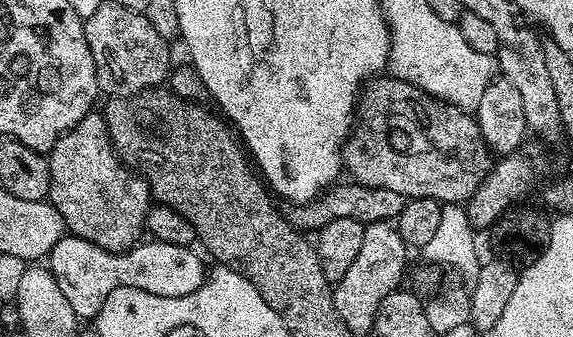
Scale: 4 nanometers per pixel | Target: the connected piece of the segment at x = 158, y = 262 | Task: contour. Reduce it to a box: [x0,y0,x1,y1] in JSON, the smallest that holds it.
[48,236,208,320]

